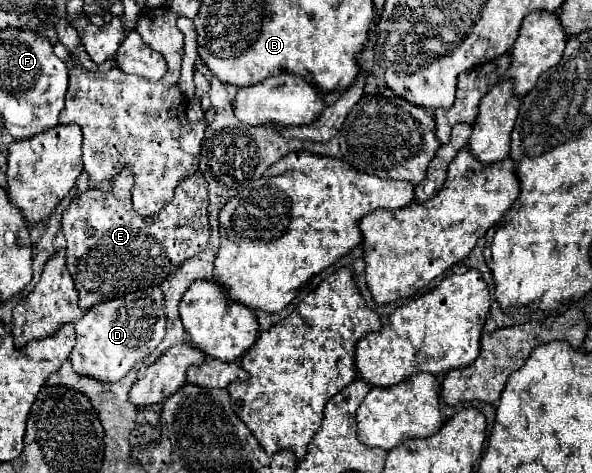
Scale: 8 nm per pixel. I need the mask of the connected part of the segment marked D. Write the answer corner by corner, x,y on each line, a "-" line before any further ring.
144,288
142,292
120,296
118,300
106,300
106,304
90,308
90,312
74,322
74,328
76,346
70,354
74,370
102,382
118,382
154,350
154,342
164,340
166,312
162,288

